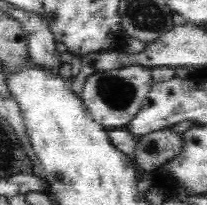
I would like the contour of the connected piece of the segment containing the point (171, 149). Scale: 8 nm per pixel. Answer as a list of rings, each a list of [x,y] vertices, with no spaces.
[[[173,126],[148,132],[137,138],[134,160],[143,172],[151,173],[166,160],[178,156],[184,146],[184,133],[172,130]]]

